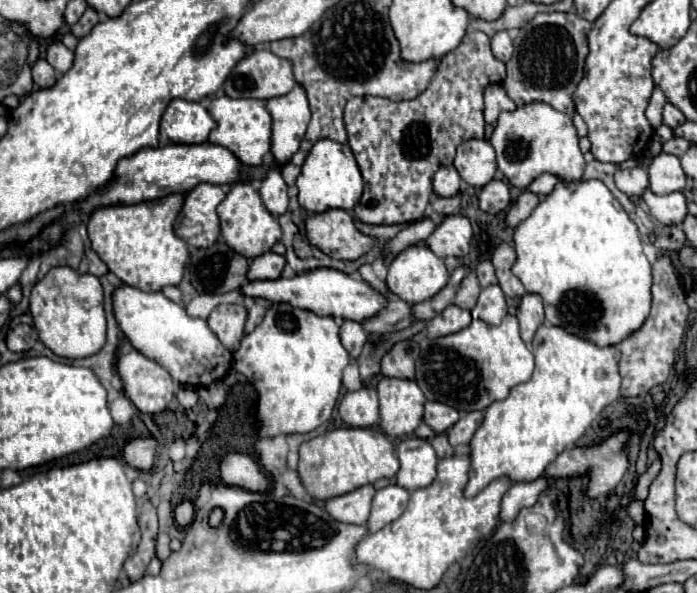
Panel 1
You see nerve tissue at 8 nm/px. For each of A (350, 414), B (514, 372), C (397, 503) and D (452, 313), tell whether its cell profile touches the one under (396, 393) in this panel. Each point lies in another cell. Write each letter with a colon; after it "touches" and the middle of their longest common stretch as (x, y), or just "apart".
A: touches (378, 404)
B: touches (420, 389)
C: apart
D: apart

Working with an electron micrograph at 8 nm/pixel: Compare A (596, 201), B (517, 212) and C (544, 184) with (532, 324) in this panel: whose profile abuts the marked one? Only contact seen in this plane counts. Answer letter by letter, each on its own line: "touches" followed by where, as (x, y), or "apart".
A: touches (542, 302)
B: apart
C: apart

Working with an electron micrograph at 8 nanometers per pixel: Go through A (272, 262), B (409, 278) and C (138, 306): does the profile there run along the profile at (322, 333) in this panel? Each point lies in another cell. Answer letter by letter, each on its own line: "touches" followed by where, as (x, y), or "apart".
A: apart
B: apart
C: touches (231, 360)

